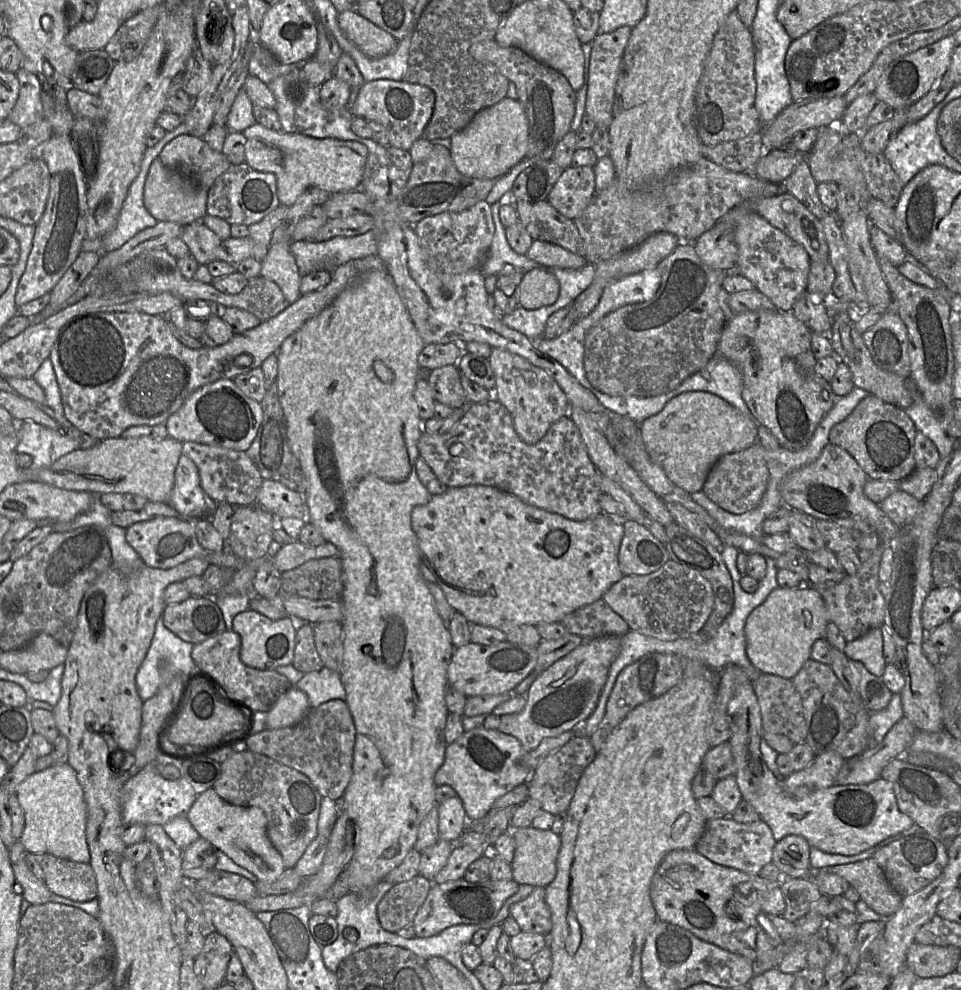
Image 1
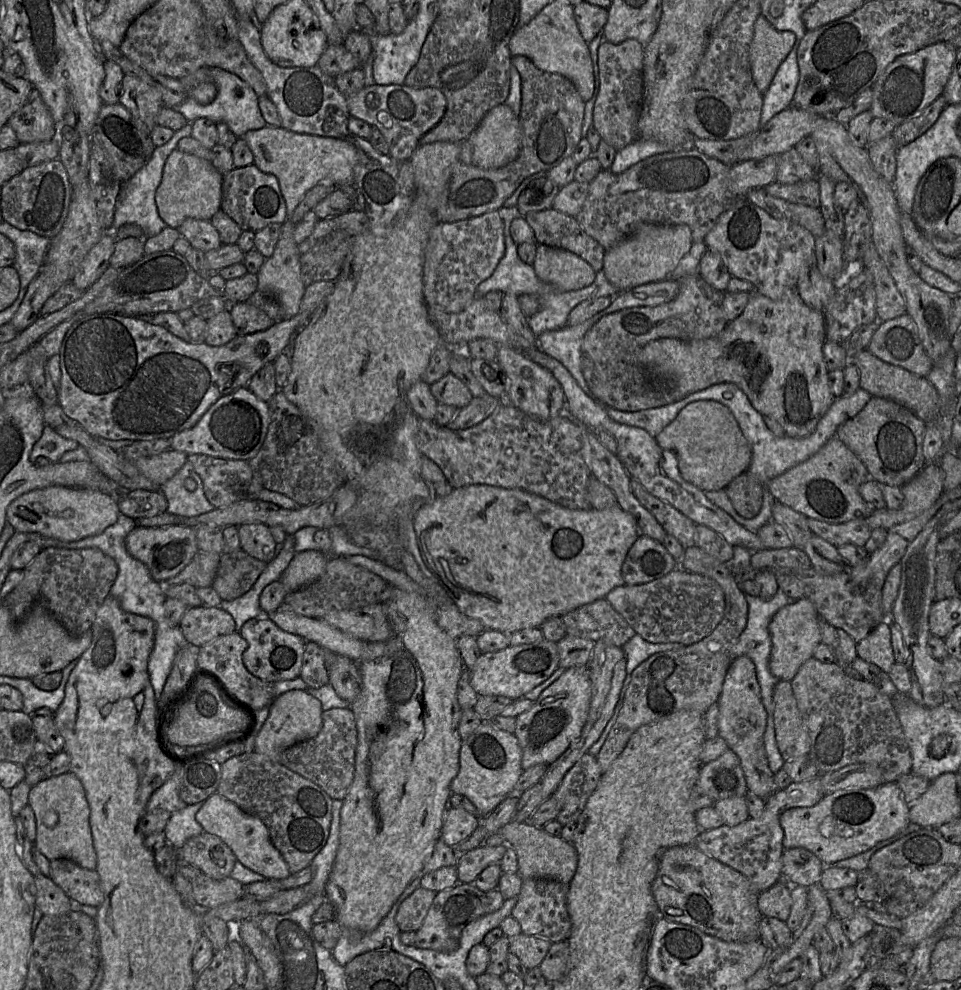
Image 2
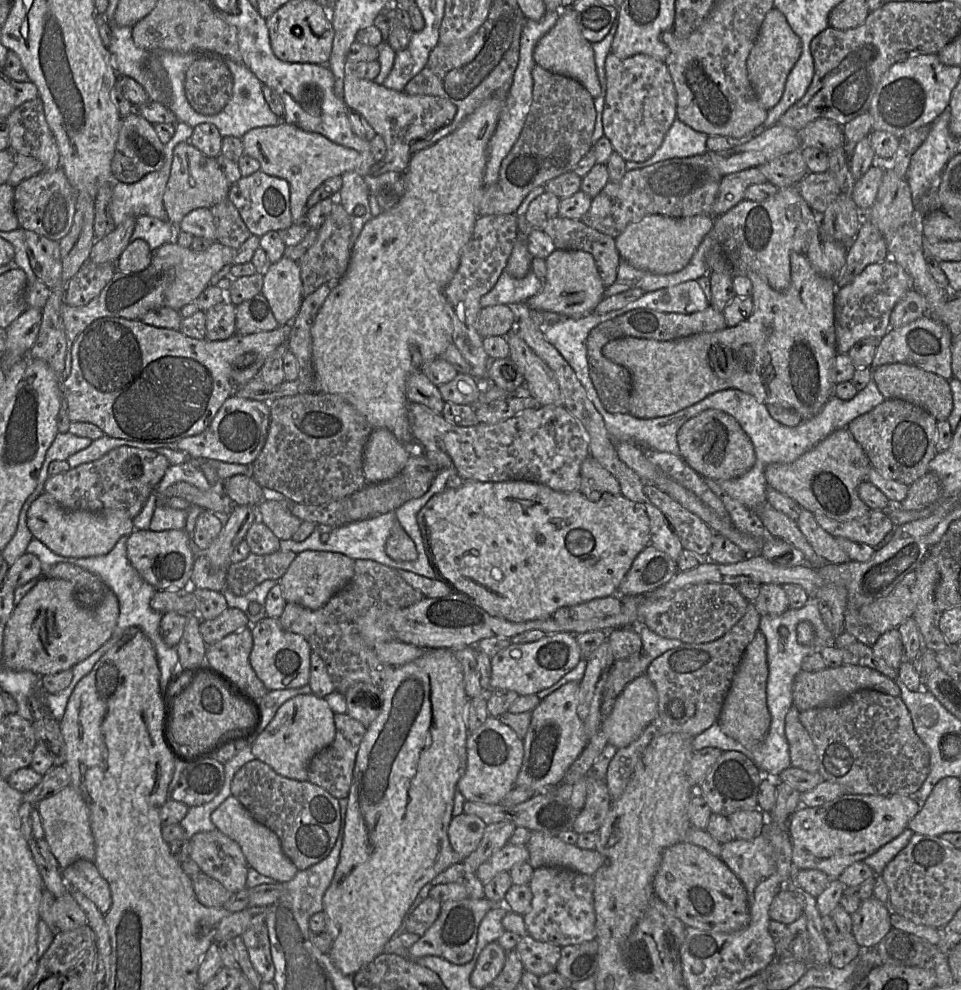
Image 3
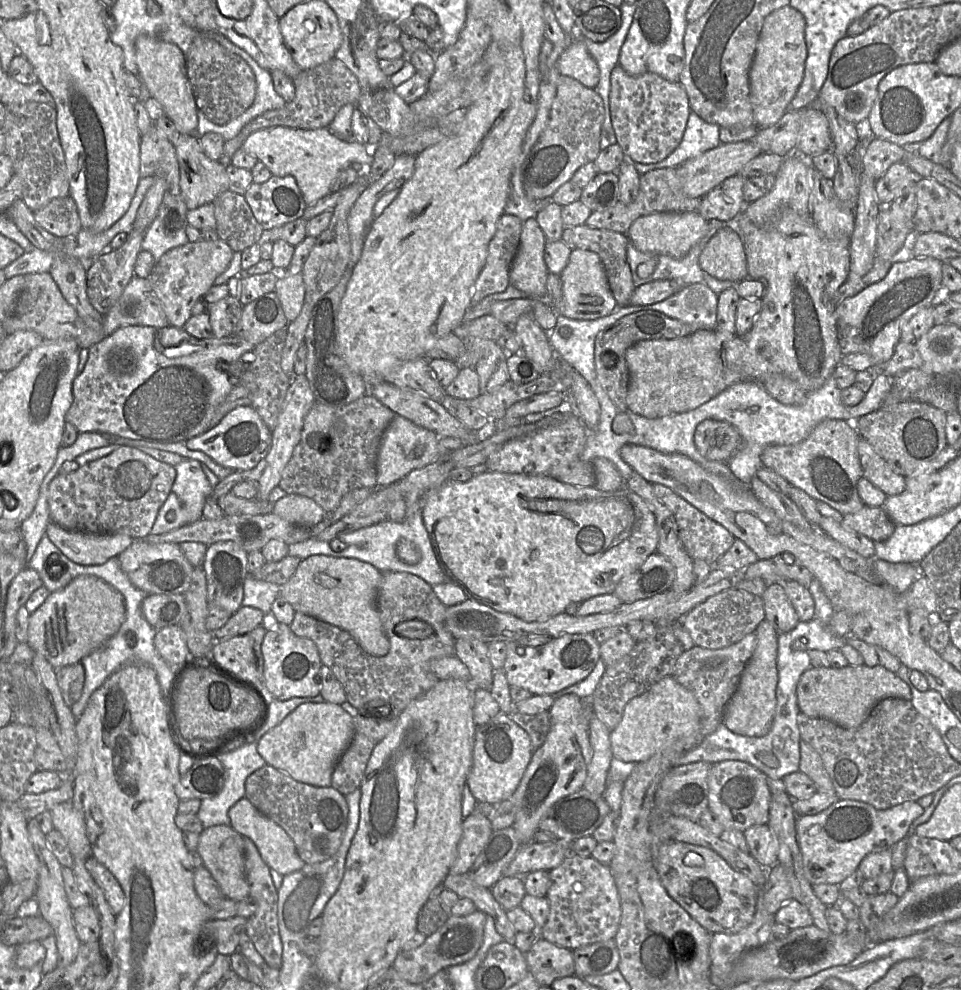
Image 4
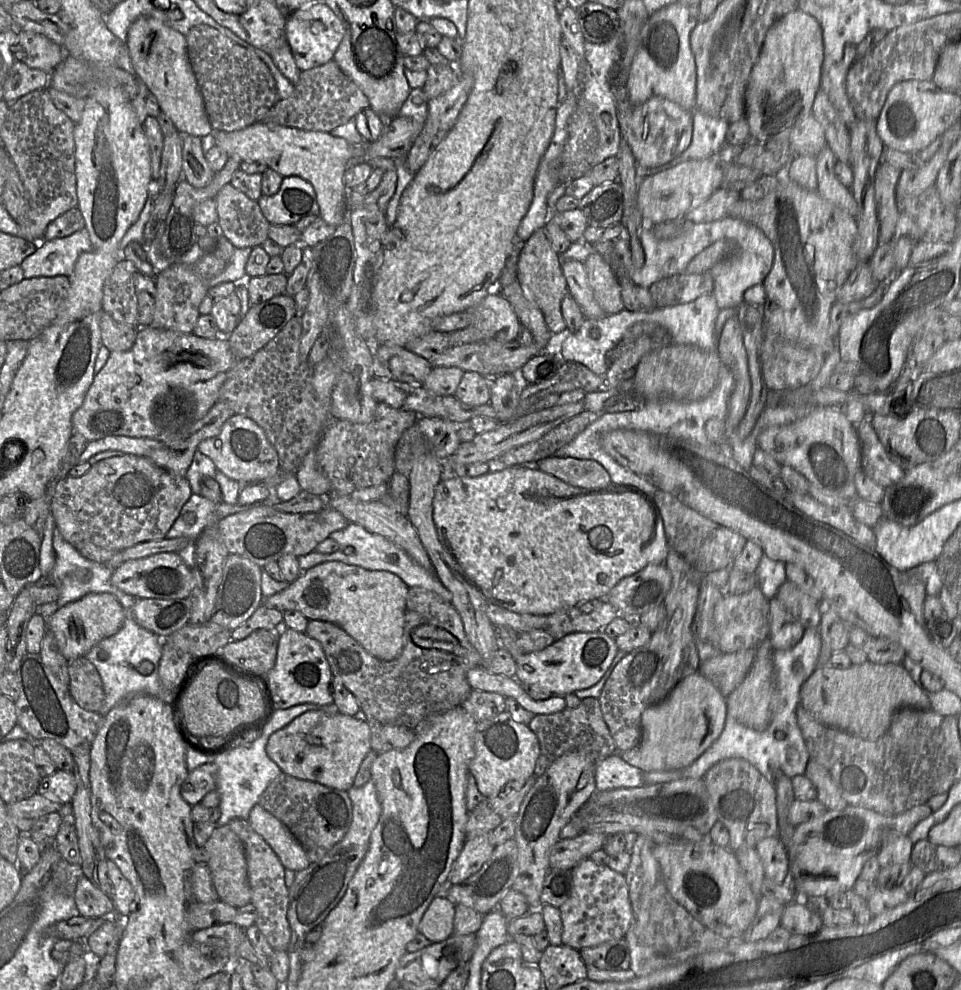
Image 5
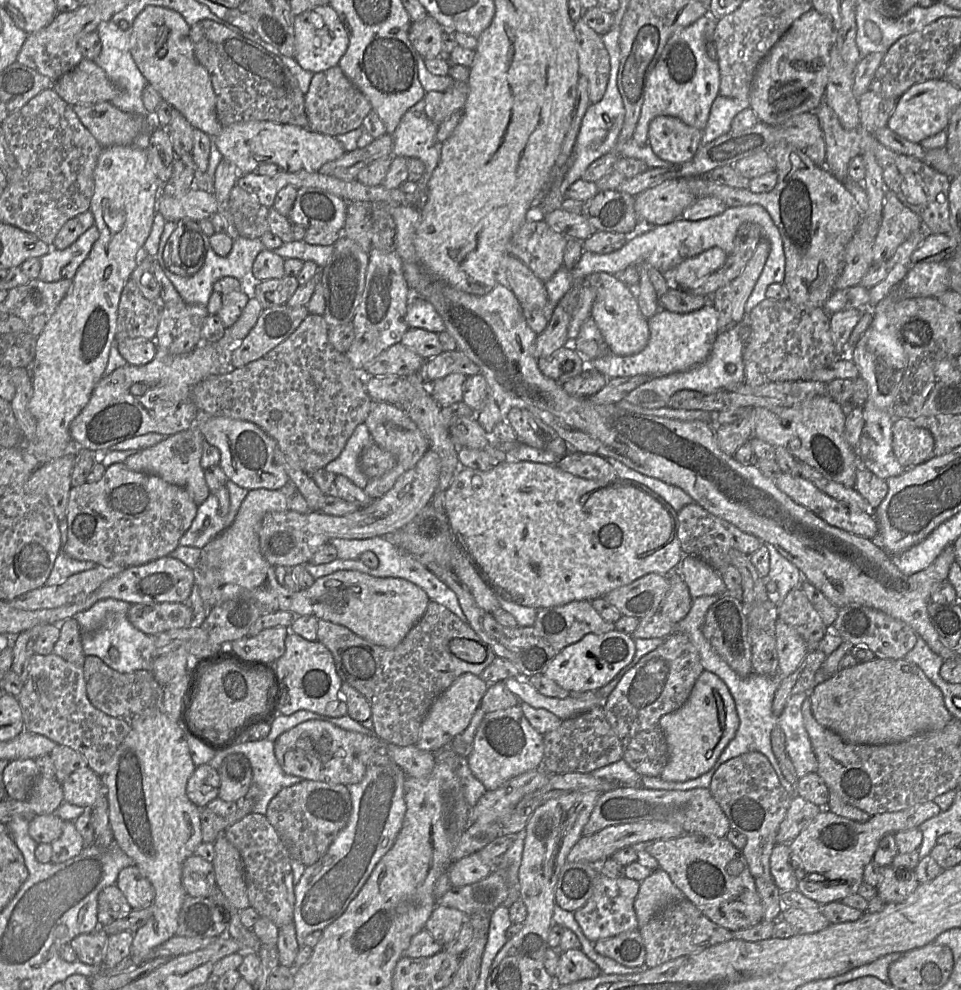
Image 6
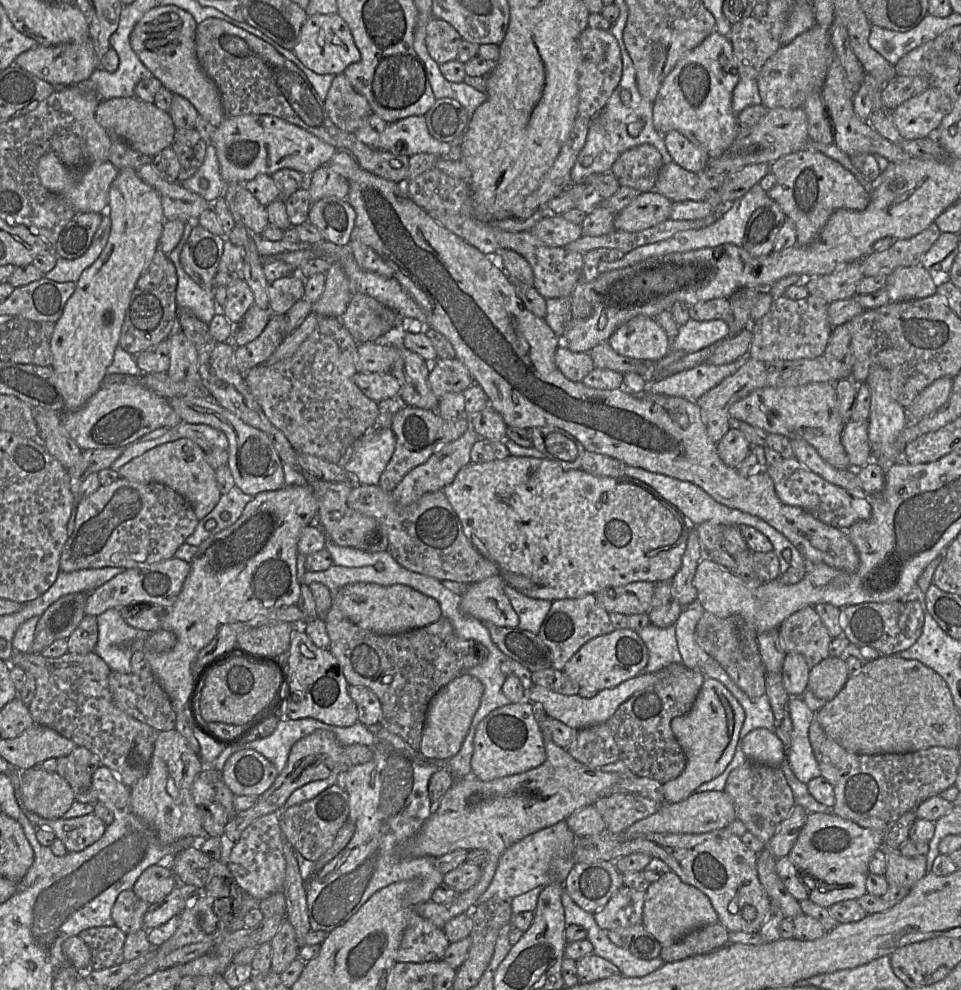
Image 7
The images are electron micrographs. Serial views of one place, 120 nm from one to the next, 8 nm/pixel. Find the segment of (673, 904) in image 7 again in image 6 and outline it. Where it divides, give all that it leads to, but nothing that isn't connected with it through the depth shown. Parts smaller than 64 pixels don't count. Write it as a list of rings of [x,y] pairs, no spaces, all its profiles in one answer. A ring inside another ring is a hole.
[[[660,868],[654,870],[649,877],[640,882],[639,892],[634,901],[638,929],[666,906],[683,897],[683,893],[675,886],[667,872]]]

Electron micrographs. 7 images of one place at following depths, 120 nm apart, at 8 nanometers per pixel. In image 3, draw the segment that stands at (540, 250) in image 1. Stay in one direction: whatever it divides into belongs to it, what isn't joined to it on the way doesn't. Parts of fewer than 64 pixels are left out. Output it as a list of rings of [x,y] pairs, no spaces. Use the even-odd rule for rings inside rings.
[[[583,250],[553,251],[546,259],[547,274],[543,289],[528,299],[524,307],[540,312],[553,312],[567,318],[582,317],[593,313],[604,299],[605,286],[592,254]]]

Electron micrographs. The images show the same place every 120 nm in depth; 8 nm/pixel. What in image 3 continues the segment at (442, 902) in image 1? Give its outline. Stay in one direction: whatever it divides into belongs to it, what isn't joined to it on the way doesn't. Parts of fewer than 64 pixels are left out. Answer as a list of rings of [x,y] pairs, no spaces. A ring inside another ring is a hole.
[[[467,897],[442,903],[436,921],[416,943],[408,948],[410,956],[412,958],[438,956],[457,965],[468,963],[475,952],[480,922],[495,906],[496,904],[486,897],[482,899]]]

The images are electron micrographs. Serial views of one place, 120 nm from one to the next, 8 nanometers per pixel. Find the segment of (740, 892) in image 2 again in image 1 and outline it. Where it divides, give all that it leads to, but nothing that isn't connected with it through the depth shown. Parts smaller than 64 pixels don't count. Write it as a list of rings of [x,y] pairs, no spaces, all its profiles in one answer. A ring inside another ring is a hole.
[[[695,849],[668,852],[661,860],[650,884],[650,898],[660,921],[690,931],[699,939],[753,963],[769,954],[776,945],[757,921],[766,893],[778,881],[758,874],[716,864]]]

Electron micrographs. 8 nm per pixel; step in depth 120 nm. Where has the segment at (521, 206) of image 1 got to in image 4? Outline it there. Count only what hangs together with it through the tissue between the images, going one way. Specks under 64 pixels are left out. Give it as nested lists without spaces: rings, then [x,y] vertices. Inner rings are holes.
[[[587,224],[564,227],[562,234],[564,241],[572,250],[583,249],[597,253],[604,265],[610,290],[619,306],[630,305],[631,296],[636,288],[632,279],[632,271],[627,261],[627,234],[607,229],[589,227]]]

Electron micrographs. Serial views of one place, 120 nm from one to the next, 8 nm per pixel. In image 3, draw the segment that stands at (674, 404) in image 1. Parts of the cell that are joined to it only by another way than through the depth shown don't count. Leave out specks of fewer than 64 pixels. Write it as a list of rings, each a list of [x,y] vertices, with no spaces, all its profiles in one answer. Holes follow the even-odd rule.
[[[707,409],[687,420],[677,432],[679,455],[700,476],[716,481],[739,477],[755,462],[752,442],[740,424],[731,415]]]

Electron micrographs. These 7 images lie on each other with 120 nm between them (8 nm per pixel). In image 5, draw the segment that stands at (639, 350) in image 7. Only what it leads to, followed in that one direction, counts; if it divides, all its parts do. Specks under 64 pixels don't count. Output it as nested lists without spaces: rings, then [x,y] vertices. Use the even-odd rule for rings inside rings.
[[[562,260],[561,269],[567,282],[568,292],[581,307],[586,318],[600,319],[607,314],[595,300],[589,285],[587,272],[583,262]]]

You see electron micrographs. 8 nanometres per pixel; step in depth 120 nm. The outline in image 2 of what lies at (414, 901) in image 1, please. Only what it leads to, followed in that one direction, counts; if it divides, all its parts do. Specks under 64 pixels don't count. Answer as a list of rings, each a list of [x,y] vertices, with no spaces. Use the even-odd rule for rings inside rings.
[[[419,887],[400,902],[395,922],[401,932],[417,932],[431,907],[436,892]]]

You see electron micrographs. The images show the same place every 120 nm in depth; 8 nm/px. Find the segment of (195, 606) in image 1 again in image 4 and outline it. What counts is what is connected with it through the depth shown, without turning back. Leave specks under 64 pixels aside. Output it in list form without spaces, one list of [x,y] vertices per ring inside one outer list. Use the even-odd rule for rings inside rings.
[[[242,606],[230,618],[224,626],[215,630],[212,636],[215,641],[221,641],[233,636],[246,634],[261,626],[265,621],[265,614],[253,607]]]

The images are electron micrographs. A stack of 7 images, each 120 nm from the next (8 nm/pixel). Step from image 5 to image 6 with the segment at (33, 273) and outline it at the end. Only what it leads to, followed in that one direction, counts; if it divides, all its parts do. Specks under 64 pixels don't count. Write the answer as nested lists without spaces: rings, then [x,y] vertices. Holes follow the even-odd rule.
[[[93,225],[68,248],[52,248],[39,258],[41,270],[38,279],[44,282],[56,282],[64,278],[72,280],[98,238],[99,231]]]

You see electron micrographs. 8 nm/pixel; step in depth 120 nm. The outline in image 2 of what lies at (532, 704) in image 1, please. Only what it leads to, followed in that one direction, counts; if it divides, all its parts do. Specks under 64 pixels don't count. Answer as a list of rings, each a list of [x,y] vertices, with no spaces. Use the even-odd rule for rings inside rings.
[[[570,667],[542,691],[529,710],[516,717],[514,735],[522,749],[523,770],[538,764],[553,763],[579,738],[588,717],[591,698],[592,683],[588,667]]]

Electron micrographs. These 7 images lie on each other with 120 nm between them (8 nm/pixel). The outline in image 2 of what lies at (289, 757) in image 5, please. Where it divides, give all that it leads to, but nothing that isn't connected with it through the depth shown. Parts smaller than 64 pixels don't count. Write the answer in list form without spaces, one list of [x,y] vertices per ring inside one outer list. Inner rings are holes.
[[[290,690],[277,696],[270,705],[270,711],[255,739],[254,751],[279,762],[279,756],[286,748],[315,737],[322,727],[322,705],[306,690]]]

